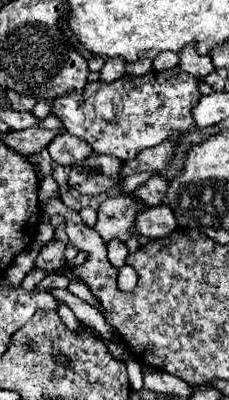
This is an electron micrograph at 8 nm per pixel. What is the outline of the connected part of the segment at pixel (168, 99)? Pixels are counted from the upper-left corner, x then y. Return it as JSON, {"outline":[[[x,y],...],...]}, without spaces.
{"outline":[[[177,66],[163,72],[151,70],[143,76],[125,74],[113,84],[91,82],[83,92],[59,96],[53,100],[51,114],[63,122],[69,134],[83,138],[97,154],[129,160],[129,156],[137,156],[137,152],[167,140],[173,130],[185,132],[195,126],[189,108],[193,108],[197,96],[201,96],[197,84],[197,78],[181,72]]]}

